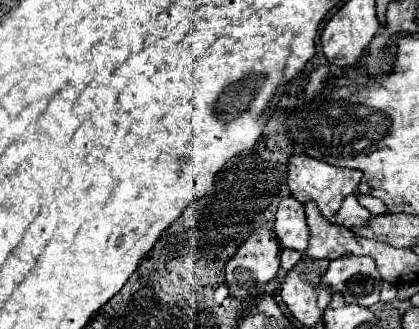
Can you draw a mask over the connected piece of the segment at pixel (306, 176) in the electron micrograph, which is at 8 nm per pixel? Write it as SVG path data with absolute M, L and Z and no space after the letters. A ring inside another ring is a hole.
M294 154L288 162L288 188L290 194L300 202L316 202L320 214L324 218L332 218L338 208L342 206L342 200L348 194L354 194L358 190L358 182L362 178L362 172L350 170L350 168L336 168L330 164L322 164L320 160L314 160L306 154Z

